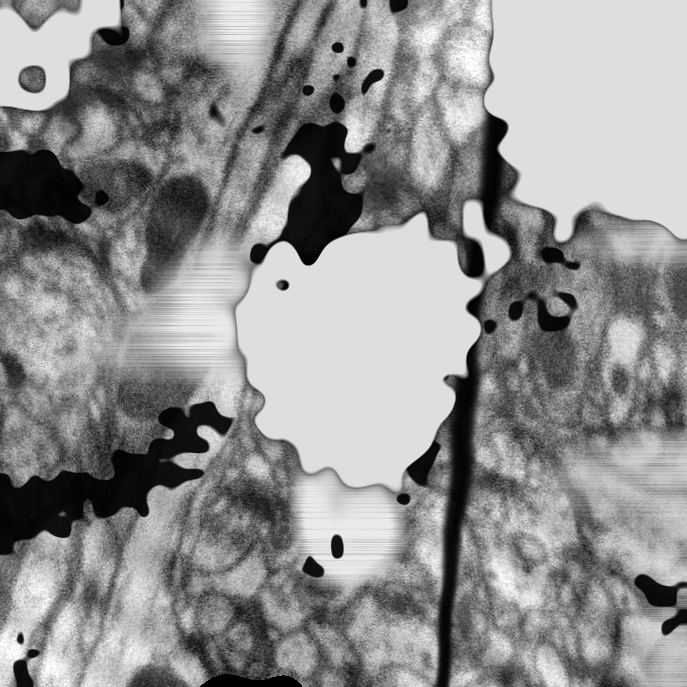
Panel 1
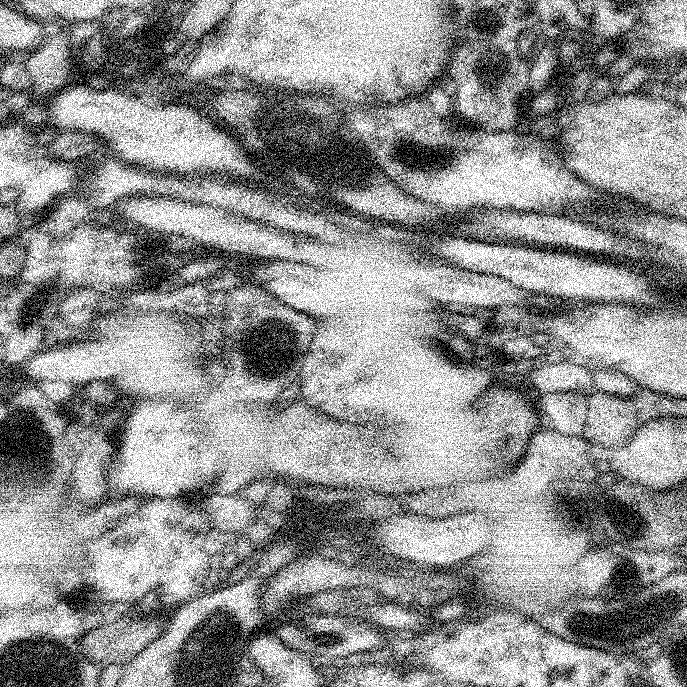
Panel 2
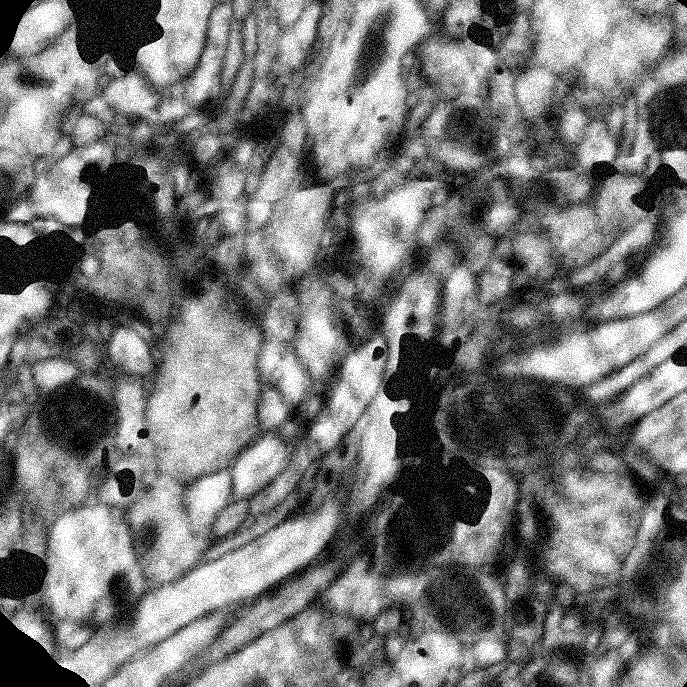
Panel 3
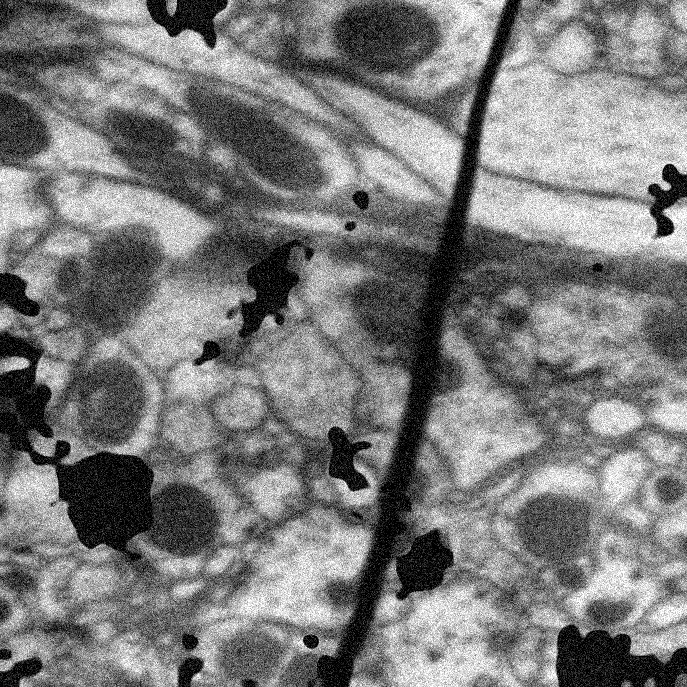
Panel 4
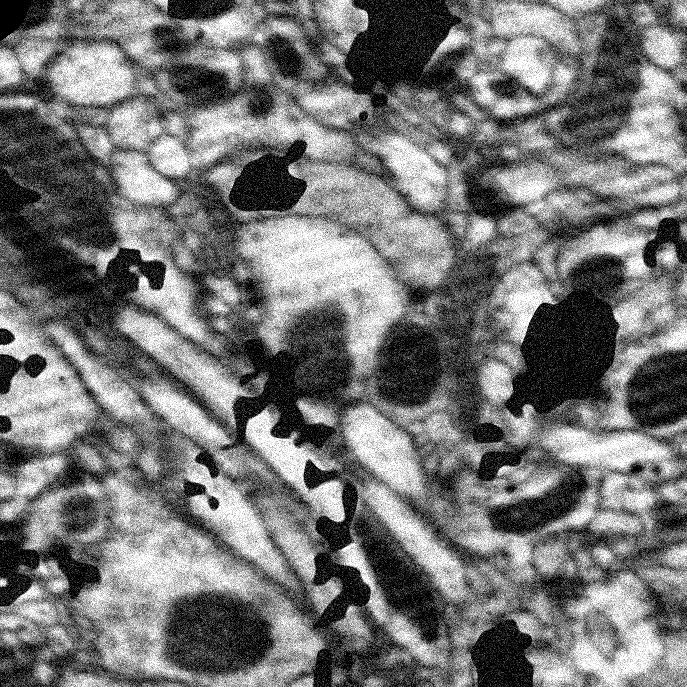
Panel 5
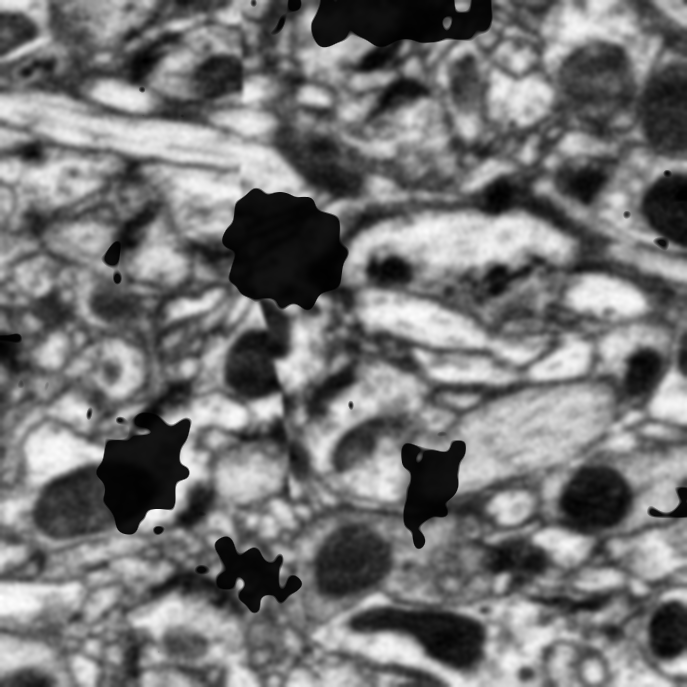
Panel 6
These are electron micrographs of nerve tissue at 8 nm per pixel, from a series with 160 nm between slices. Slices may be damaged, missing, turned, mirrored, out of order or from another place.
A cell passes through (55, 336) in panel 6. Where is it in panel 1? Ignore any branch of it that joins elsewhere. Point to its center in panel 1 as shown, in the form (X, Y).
(297, 652)

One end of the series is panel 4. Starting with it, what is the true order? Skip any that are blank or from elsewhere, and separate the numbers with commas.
4, 5, 2, 1, 3, 6

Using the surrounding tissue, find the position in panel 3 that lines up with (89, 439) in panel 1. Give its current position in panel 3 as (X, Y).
(629, 414)

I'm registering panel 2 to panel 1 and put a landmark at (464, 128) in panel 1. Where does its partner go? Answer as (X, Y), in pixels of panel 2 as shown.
(550, 400)

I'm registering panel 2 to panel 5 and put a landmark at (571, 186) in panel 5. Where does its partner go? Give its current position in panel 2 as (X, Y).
(199, 588)

